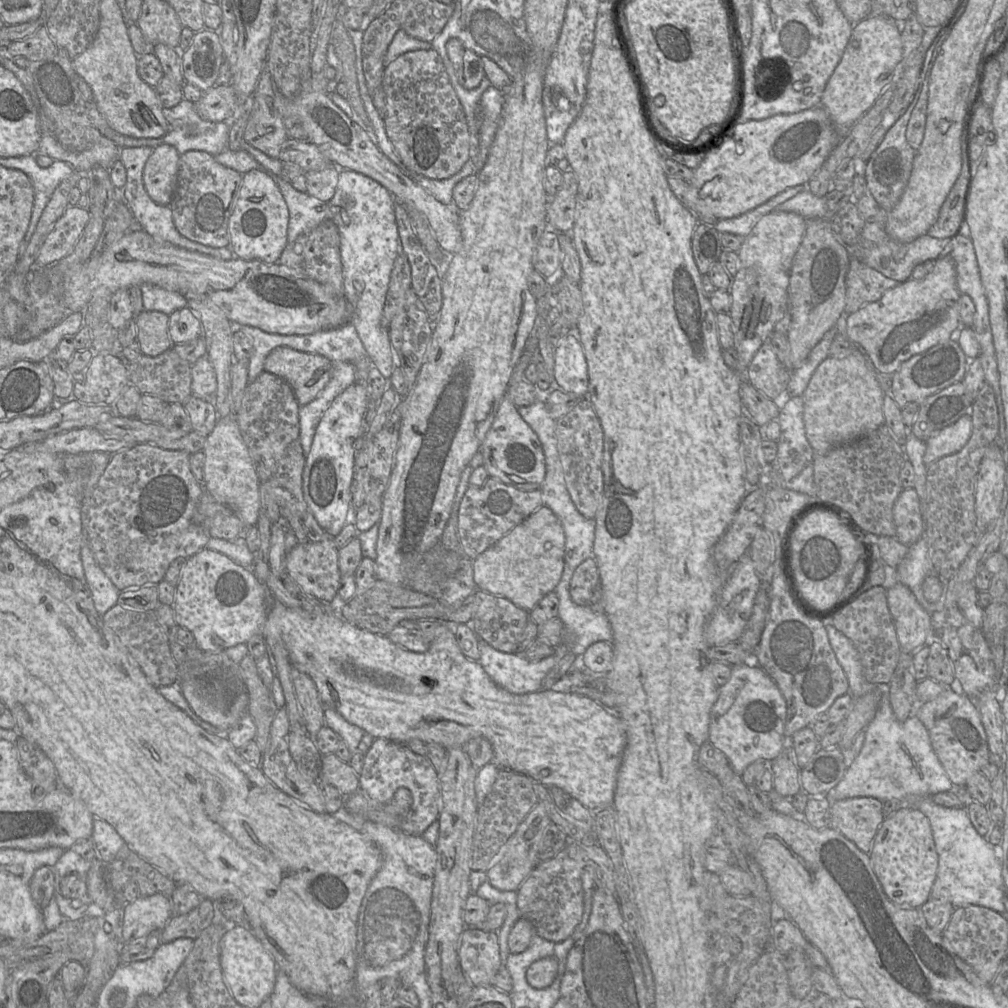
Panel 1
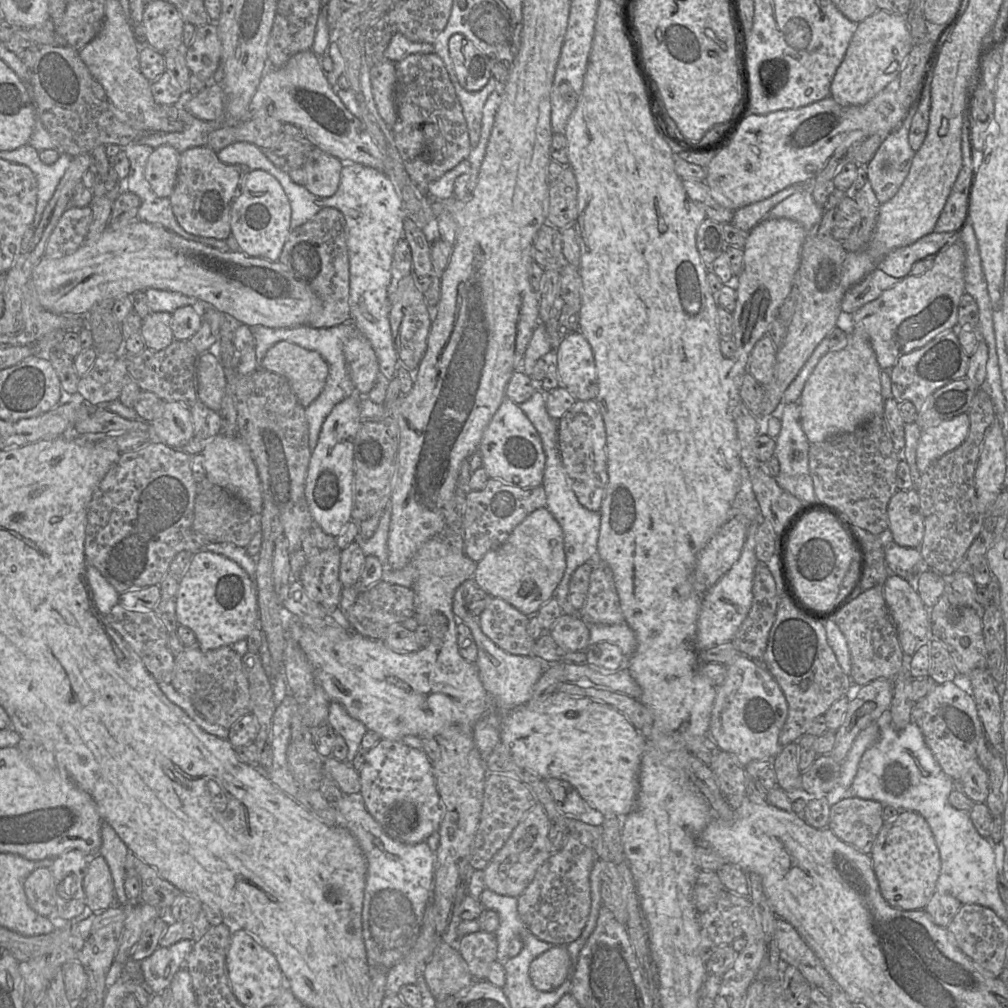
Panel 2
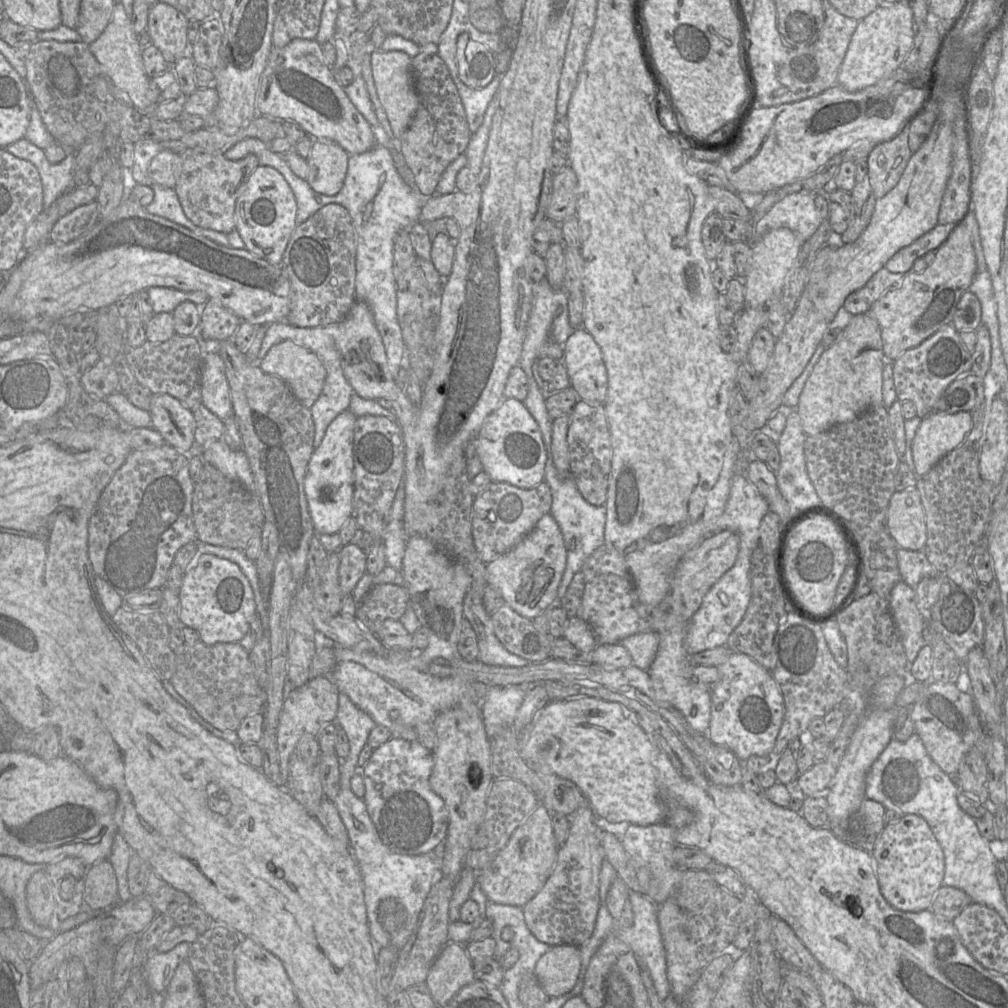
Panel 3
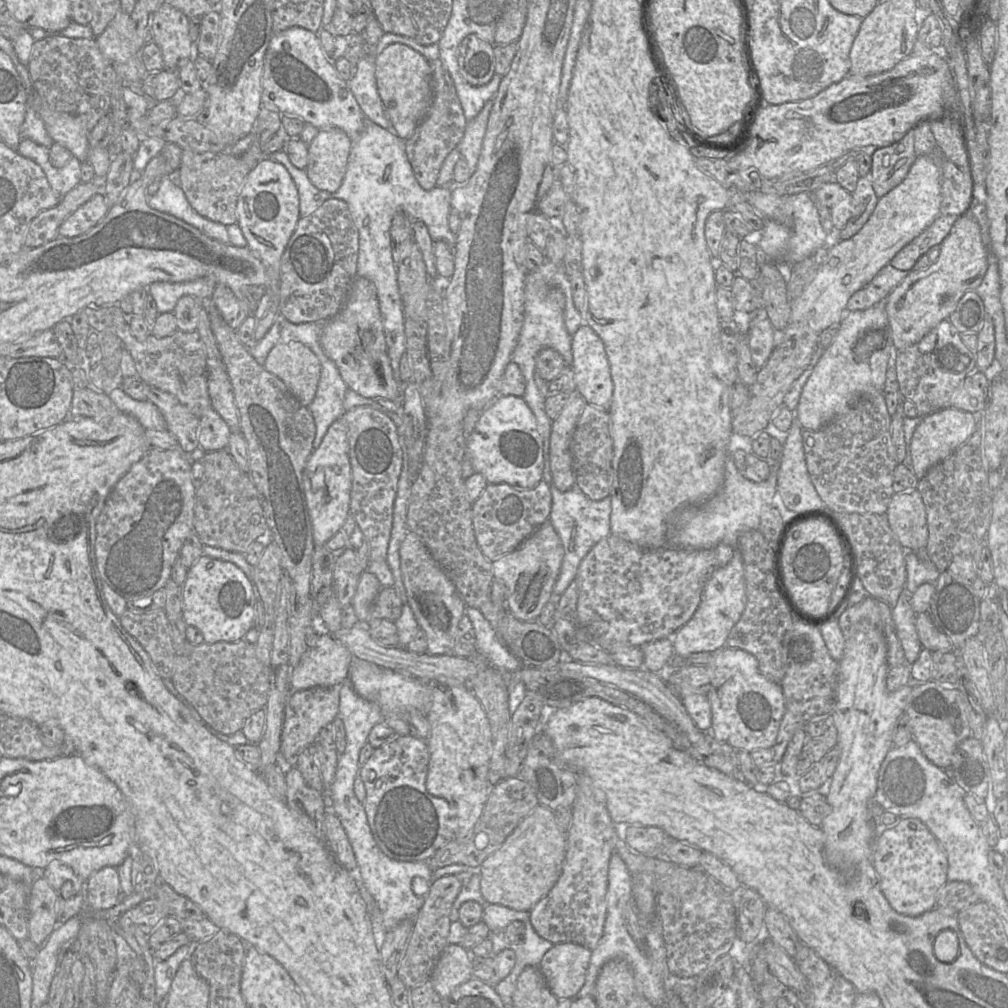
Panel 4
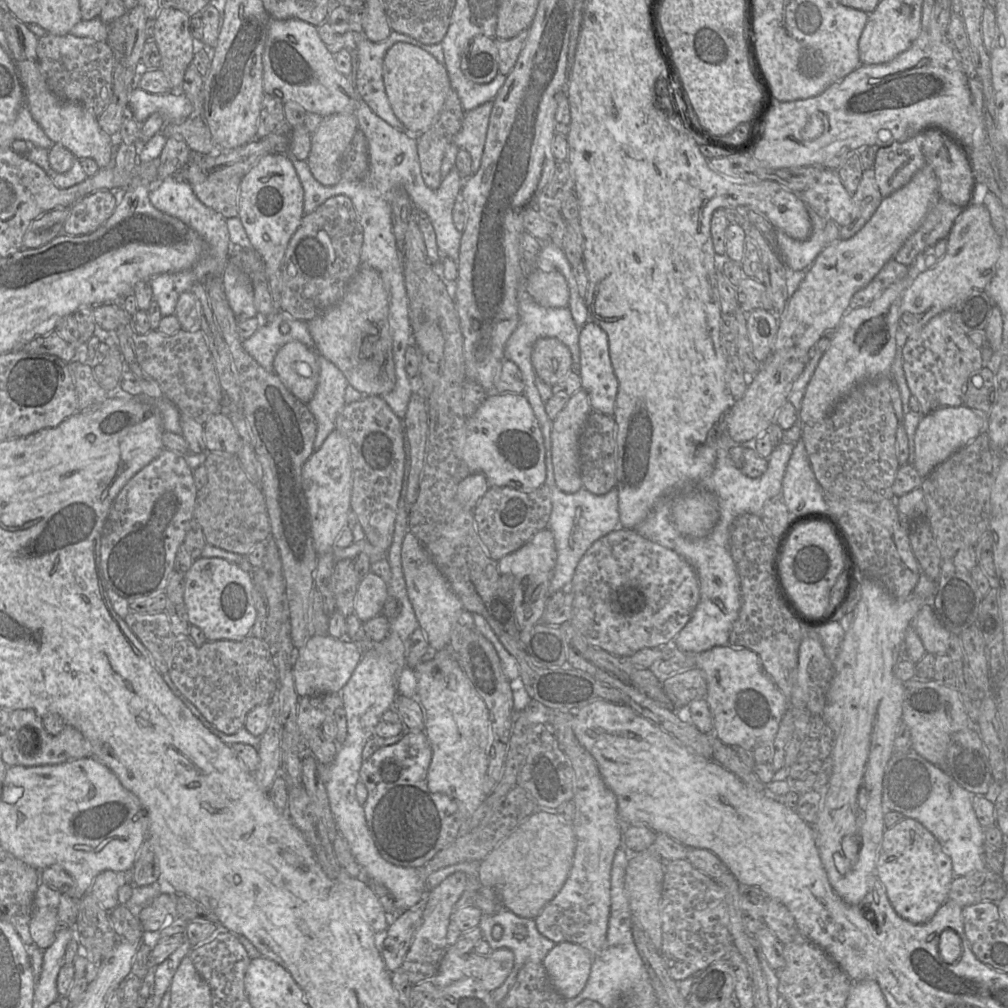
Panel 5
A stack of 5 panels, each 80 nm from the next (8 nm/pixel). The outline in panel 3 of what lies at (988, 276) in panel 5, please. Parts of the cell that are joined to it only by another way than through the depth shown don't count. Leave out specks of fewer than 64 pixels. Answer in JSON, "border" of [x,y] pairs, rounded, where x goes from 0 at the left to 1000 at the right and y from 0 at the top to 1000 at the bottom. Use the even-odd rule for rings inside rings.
{"border":[[[954,219],[928,250],[924,263],[912,271],[901,270],[890,286],[875,293],[861,309],[873,324],[877,352],[885,359],[937,322],[943,321],[949,302],[965,278],[968,255],[963,232]]]}

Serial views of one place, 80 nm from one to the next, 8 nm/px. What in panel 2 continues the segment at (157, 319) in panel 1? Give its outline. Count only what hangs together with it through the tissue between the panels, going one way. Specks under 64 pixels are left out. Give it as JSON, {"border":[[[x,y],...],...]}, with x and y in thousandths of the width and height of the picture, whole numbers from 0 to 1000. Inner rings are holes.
{"border":[[[149,310],[141,316],[139,330],[144,345],[159,348],[173,337],[170,326],[171,313],[167,310]]]}

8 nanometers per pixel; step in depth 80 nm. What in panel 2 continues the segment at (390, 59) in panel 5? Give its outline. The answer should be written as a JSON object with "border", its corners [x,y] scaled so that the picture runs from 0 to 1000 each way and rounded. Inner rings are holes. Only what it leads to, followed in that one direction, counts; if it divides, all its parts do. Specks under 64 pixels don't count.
{"border":[[[380,59],[367,68],[369,92],[373,106],[384,125],[388,127],[394,120],[392,63],[388,60]]]}

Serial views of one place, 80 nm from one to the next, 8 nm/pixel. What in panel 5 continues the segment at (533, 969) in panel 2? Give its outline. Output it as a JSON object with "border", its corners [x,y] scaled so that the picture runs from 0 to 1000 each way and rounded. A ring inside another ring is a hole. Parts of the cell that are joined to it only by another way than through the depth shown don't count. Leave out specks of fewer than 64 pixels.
{"border":[[[557,935],[544,944],[538,956],[549,979],[563,992],[571,989],[580,979],[588,950],[581,940]]]}

